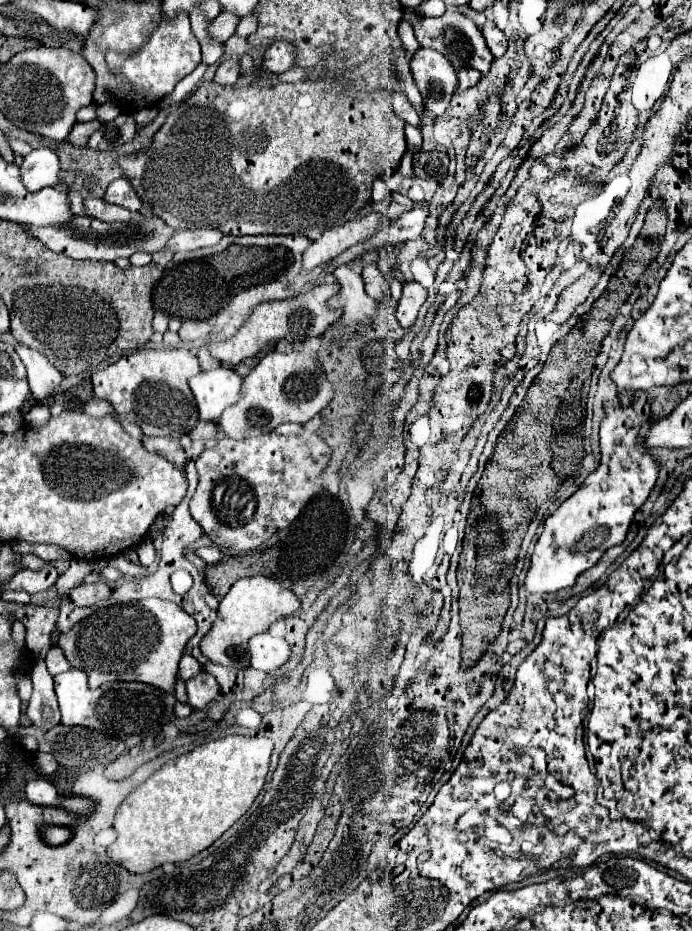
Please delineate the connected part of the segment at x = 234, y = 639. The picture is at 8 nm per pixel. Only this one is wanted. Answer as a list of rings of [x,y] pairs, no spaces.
[[[265,576],[241,578],[231,586],[231,590],[219,602],[217,620],[213,628],[207,632],[207,636],[201,640],[201,652],[215,664],[221,664],[233,670],[245,670],[249,638],[255,634],[267,632],[273,622],[293,614],[295,610],[299,610],[299,606],[301,606],[299,598],[273,578],[265,578]]]

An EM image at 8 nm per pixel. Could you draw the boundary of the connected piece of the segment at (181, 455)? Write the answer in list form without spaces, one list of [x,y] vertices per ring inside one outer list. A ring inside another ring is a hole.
[[[145,438],[143,440],[143,446],[149,450],[149,452],[155,452],[155,454],[161,454],[161,456],[165,456],[173,466],[177,466],[177,468],[185,468],[185,452],[183,452],[183,448],[181,448],[181,444],[179,442],[175,442],[175,440],[171,440],[171,438]]]

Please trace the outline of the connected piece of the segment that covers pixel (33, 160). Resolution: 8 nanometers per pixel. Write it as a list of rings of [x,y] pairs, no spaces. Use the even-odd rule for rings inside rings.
[[[47,146],[37,148],[31,154],[27,154],[25,162],[21,164],[23,184],[29,190],[37,190],[43,186],[55,186],[59,182],[59,172],[61,172],[59,156]]]

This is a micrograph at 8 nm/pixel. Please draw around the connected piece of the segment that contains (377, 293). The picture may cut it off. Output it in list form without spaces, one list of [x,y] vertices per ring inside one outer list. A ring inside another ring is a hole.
[[[373,262],[373,264],[365,266],[361,276],[363,276],[363,282],[365,282],[365,290],[367,290],[367,294],[369,294],[371,298],[375,298],[375,300],[381,300],[381,296],[383,296],[383,282],[385,282],[385,276],[379,272],[377,264]]]

